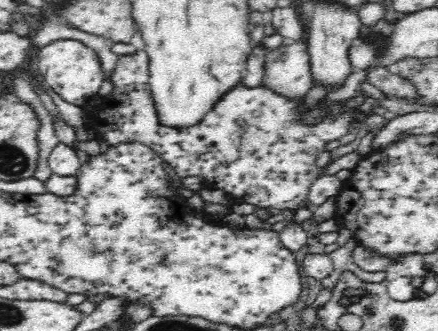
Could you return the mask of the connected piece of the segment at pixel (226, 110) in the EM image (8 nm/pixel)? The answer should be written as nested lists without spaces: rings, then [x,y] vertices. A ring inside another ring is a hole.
[[[135,51],[133,55],[118,57],[117,63],[121,63],[121,67],[115,67],[105,79],[113,85],[113,93],[107,96],[95,95],[91,98],[88,102],[91,106],[85,110],[84,125],[95,133],[97,139],[105,141],[109,147],[134,142],[149,147],[157,158],[161,158],[167,167],[175,171],[179,178],[201,177],[205,188],[225,191],[229,197],[233,197],[233,203],[237,204],[250,203],[256,207],[269,207],[281,211],[291,209],[293,212],[299,209],[301,201],[307,197],[311,184],[322,176],[322,168],[317,164],[317,158],[325,152],[325,145],[333,140],[339,141],[349,134],[349,129],[356,123],[359,107],[369,97],[365,95],[365,92],[356,91],[350,98],[340,102],[328,97],[328,100],[322,100],[322,102],[320,100],[313,107],[307,107],[303,105],[303,97],[291,98],[269,86],[249,87],[241,83],[224,93],[196,124],[173,127],[163,124],[157,114],[157,104],[155,104],[150,84],[149,53]],[[319,105],[324,105],[322,107],[324,116],[312,124],[301,120],[305,117],[305,113]]]

